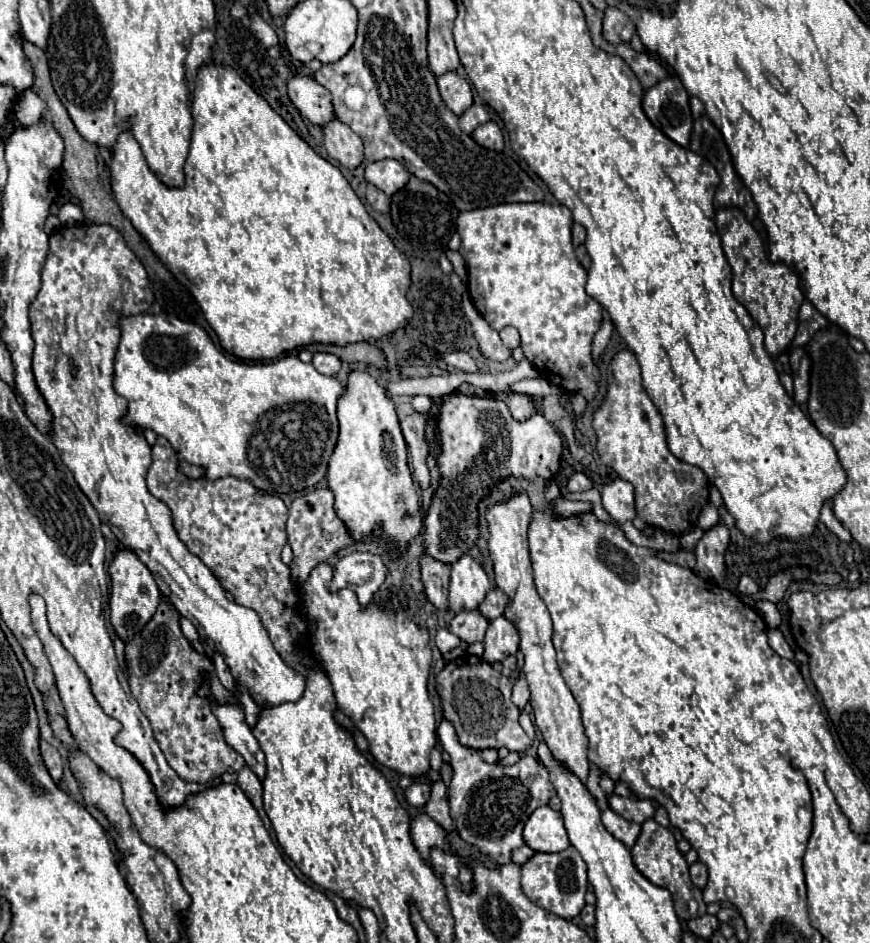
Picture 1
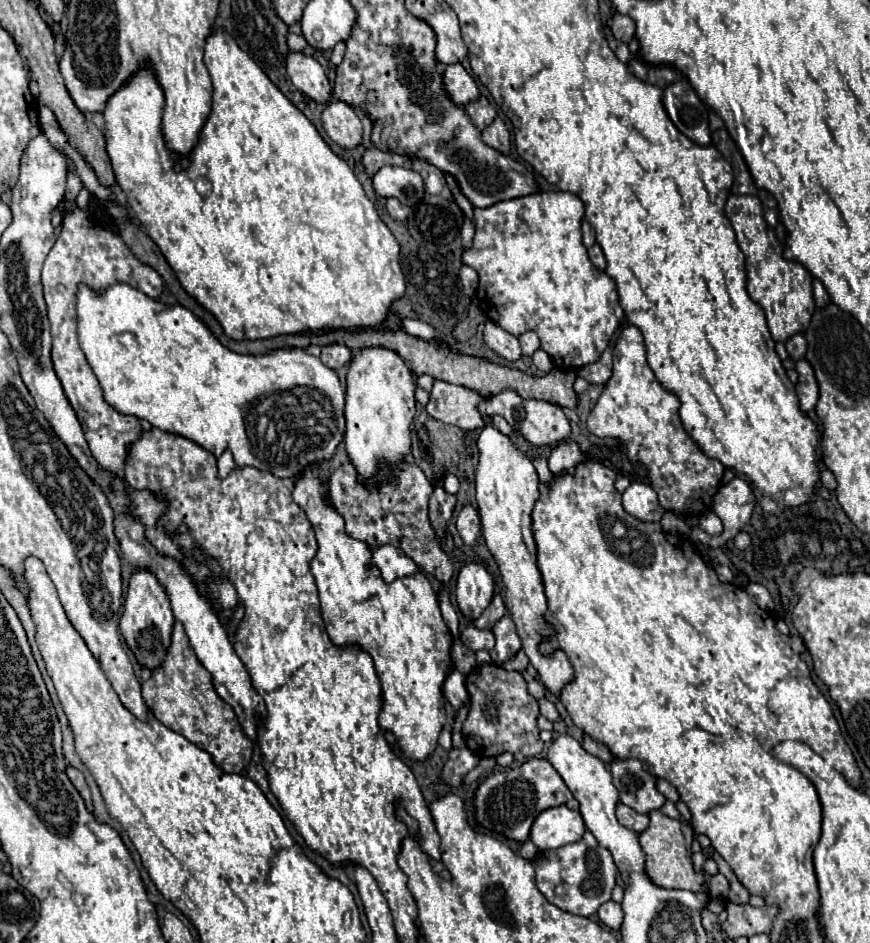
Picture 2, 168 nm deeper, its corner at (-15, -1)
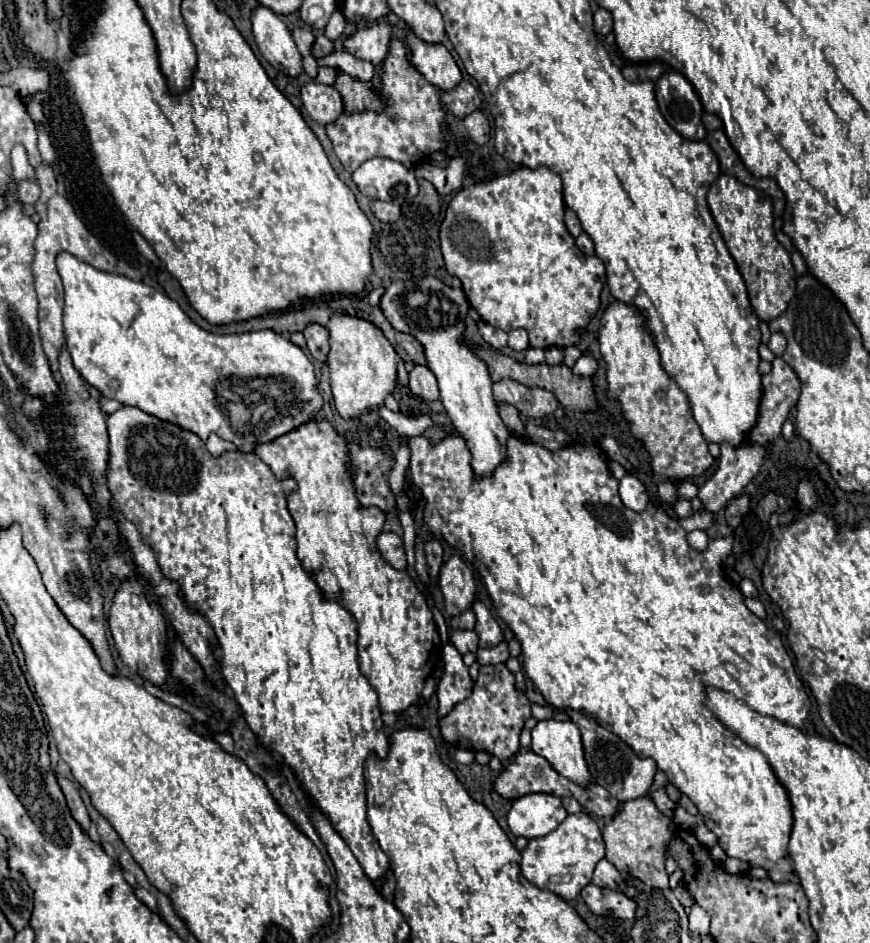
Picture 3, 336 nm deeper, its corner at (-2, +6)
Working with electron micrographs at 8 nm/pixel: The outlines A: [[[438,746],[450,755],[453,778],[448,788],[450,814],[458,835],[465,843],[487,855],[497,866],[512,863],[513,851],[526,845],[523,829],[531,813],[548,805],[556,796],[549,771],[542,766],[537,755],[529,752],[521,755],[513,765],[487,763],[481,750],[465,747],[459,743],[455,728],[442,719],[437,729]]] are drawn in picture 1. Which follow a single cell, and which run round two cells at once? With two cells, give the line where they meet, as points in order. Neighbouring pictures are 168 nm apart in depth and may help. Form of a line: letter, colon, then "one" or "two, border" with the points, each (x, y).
A: one

